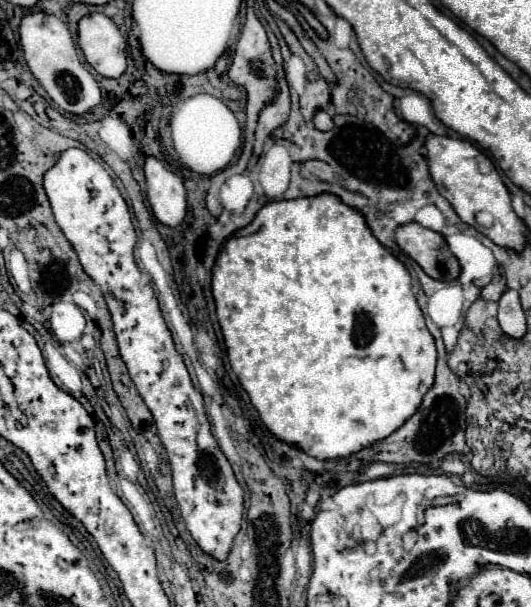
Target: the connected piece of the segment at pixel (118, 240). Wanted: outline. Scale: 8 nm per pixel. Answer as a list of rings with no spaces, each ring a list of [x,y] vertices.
[[[83,149],[63,151],[55,165],[43,175],[43,187],[57,225],[77,251],[85,273],[103,291],[113,317],[121,357],[139,395],[153,413],[159,439],[167,449],[173,491],[187,531],[209,557],[225,561],[241,529],[245,491],[211,435],[203,395],[193,387],[183,357],[175,349],[157,297],[151,285],[141,279],[141,271],[133,259],[137,237],[129,207],[103,165]]]

